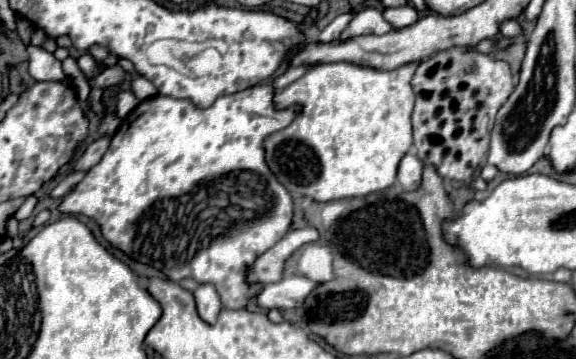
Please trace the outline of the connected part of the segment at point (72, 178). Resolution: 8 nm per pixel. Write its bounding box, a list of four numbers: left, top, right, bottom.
[49,173,85,199]

